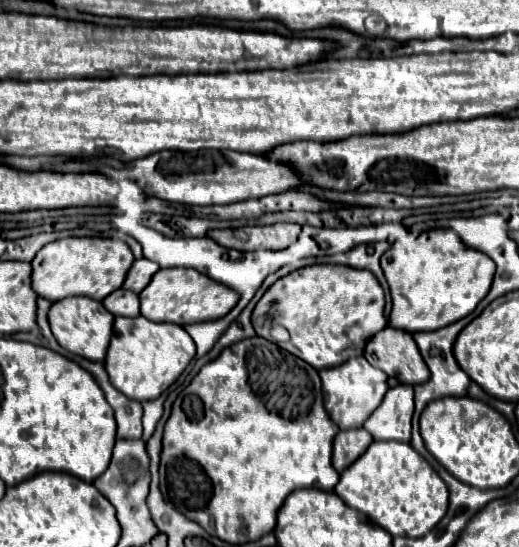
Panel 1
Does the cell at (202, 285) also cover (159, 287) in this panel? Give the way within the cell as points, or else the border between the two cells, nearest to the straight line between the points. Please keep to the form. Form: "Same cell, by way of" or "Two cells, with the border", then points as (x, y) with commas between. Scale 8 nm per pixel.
Same cell, by way of (180, 287)

